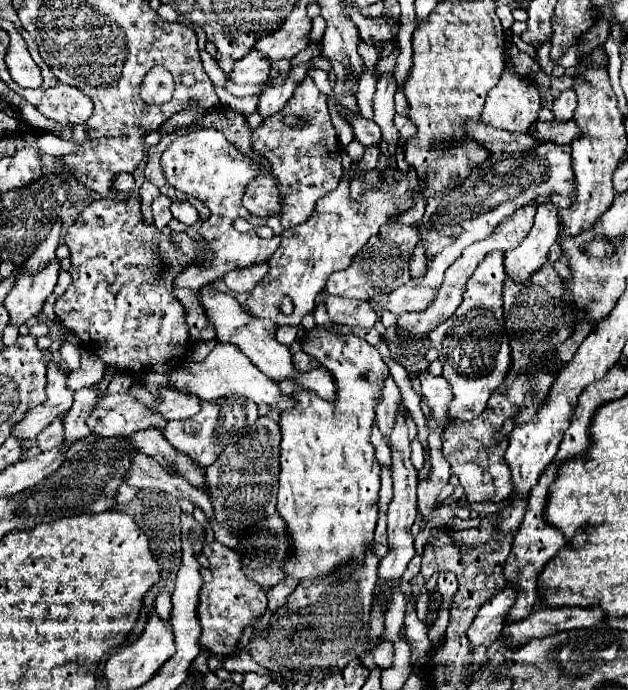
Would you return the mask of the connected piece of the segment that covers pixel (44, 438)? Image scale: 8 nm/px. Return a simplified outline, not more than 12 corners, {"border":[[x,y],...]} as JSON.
{"border":[[63,416],[53,420],[37,436],[41,450],[55,448],[65,440]]}

